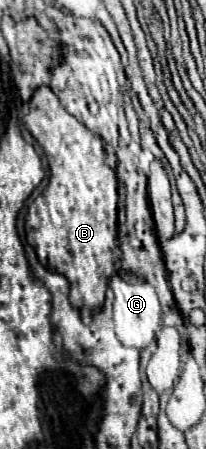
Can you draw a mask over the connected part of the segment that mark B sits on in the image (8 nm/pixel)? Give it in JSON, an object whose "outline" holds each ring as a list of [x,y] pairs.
{"outline":[[[39,87],[22,122],[39,141],[49,169],[49,185],[28,207],[26,240],[35,245],[43,267],[69,279],[69,301],[75,307],[97,311],[105,301],[107,283],[115,271],[115,237],[117,237],[117,177],[105,163],[101,137],[91,133],[81,121],[69,115],[49,87]]]}

